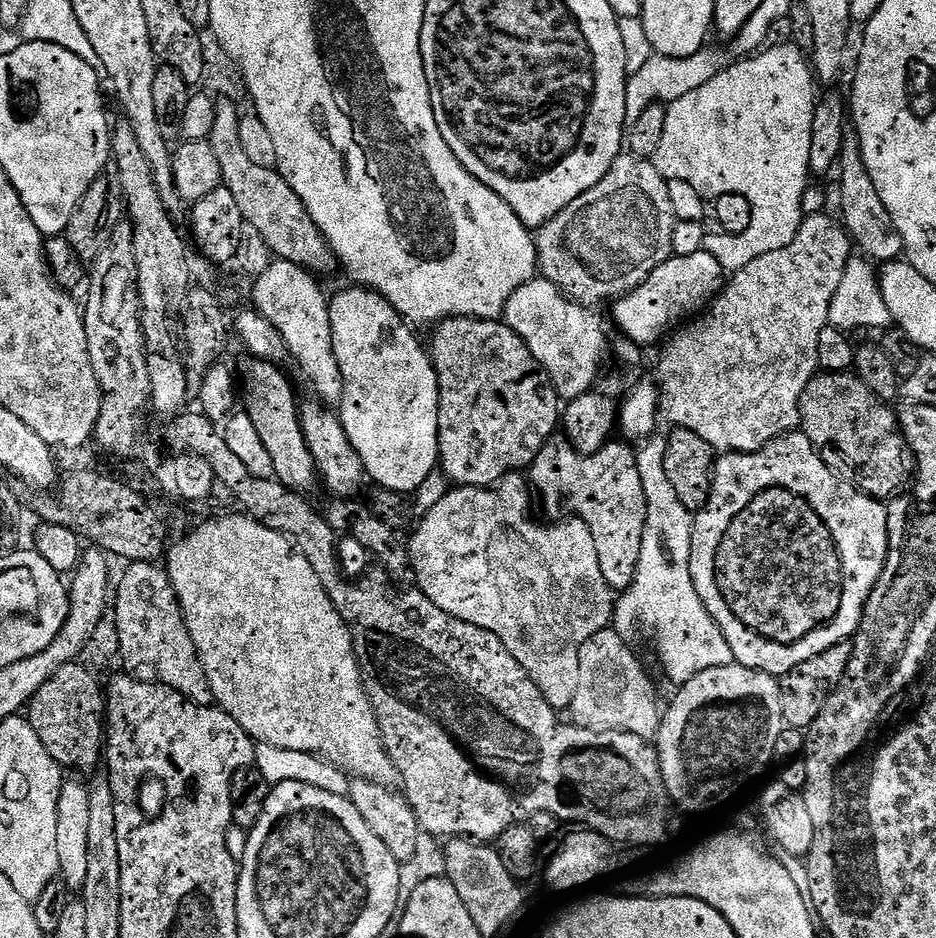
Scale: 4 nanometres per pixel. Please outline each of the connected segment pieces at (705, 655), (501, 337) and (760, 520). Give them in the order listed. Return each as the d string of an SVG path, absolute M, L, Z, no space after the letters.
M663 459L635 461L638 474L642 474L642 490L646 490L646 530L642 534L642 554L638 558L638 570L634 574L631 588L621 591L614 604L614 628L621 636L631 637L636 627L652 632L652 640L656 643L656 656L664 667L664 672L673 680L673 685L685 684L690 678L702 674L702 670L710 670L714 666L733 663L730 645L722 638L722 630L710 618L706 606L702 606L702 598L698 598L698 590L694 590L694 582L690 579L690 534L692 533L693 513L678 502L678 493L670 483L666 474Z
M448 316L446 319L441 320L438 325L438 331L440 331L440 360L438 356L438 375L440 377L440 462L439 467L443 469L445 473L448 472L460 472L459 483L466 488L490 488L492 485L498 483L504 476L510 475L512 472L520 472L524 470L527 464L532 464L536 460L536 455L544 448L544 443L551 438L552 435L557 435L558 425L562 420L562 401L559 394L556 393L556 387L552 385L552 379L549 378L545 372L543 366L538 362L538 358L534 358L534 354L530 352L530 346L516 333L509 324L501 322L499 319L494 320L477 320L470 316Z
M767 488L765 492L754 498L754 502L750 502L750 506L746 506L746 510L742 510L742 514L738 514L738 518L734 518L734 522L730 522L730 526L718 546L716 577L718 578L718 590L722 590L722 598L726 598L726 606L730 606L730 610L734 610L734 614L738 614L738 618L742 618L742 622L746 622L746 626L750 626L770 642L782 642L783 644L801 640L807 632L812 632L820 625L832 620L834 614L838 614L838 606L844 589L840 555L834 546L834 538L830 534L826 522L822 522L822 518L818 518L816 511L802 497L785 488Z

